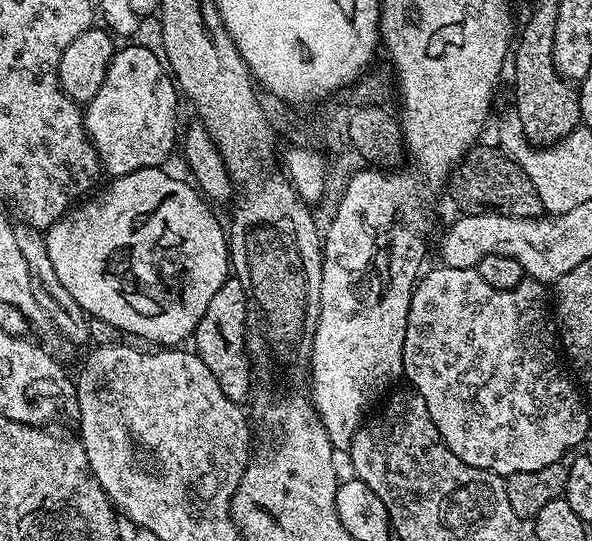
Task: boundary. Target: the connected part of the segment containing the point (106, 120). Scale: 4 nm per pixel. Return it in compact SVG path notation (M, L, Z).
M125 47L114 50L113 60L109 62L107 75L103 77L103 85L99 85L99 93L95 93L95 97L84 104L83 114L85 116L85 133L93 143L93 148L97 150L97 155L101 159L101 166L106 172L110 171L110 176L130 175L139 169L147 169L148 167L161 167L164 159L173 151L173 142L178 142L179 131L177 135L177 99L179 100L179 88L170 72L167 70L166 64L163 62L162 56L156 50L152 51L149 47Z

